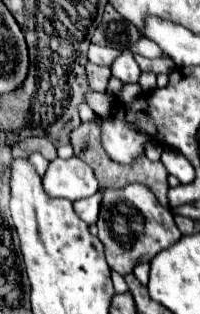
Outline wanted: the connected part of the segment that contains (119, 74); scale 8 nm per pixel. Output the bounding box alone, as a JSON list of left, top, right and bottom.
[111,51,141,83]

